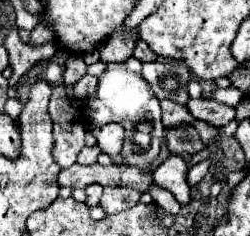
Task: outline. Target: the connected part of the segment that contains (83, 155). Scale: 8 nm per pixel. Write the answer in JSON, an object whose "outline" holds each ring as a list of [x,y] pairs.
{"outline":[[[97,145],[83,147],[81,153],[79,153],[79,157],[77,157],[77,163],[79,165],[93,165],[93,163],[97,163],[97,157],[99,155],[101,155],[101,149]]]}

